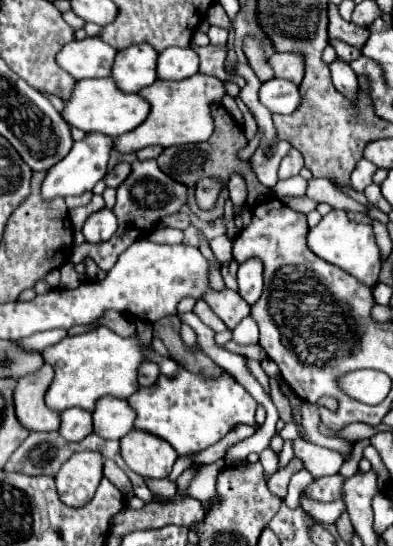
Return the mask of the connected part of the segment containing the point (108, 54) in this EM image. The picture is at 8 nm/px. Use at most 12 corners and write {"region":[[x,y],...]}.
{"region":[[98,37],[56,55],[76,81],[108,77],[116,49]]}

